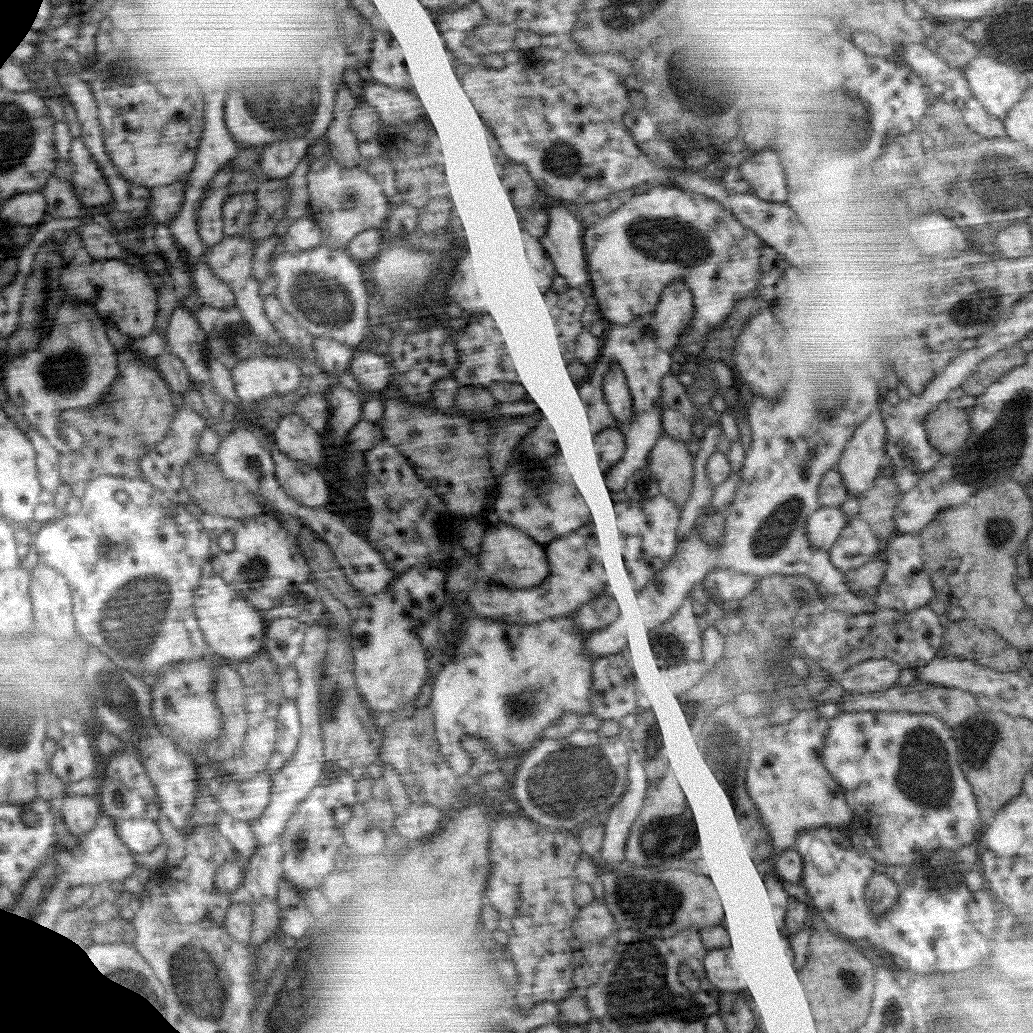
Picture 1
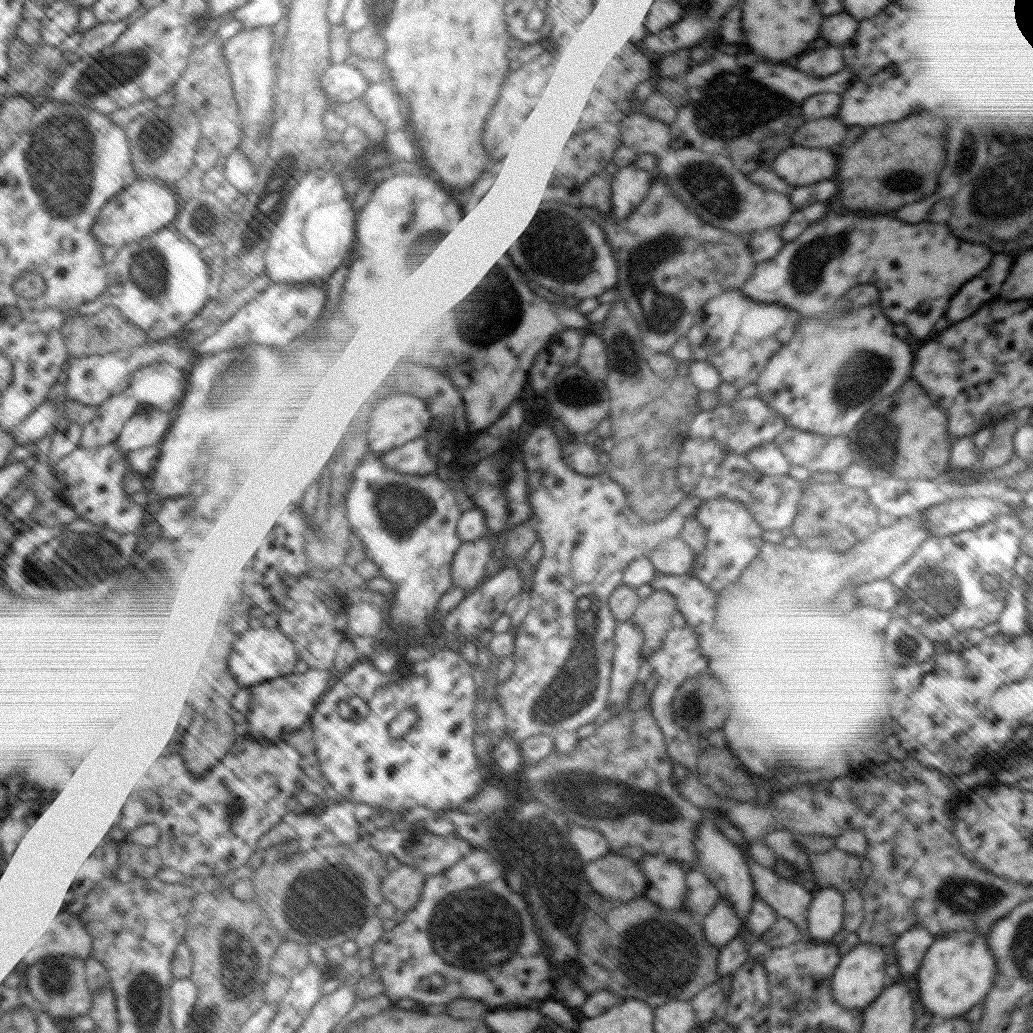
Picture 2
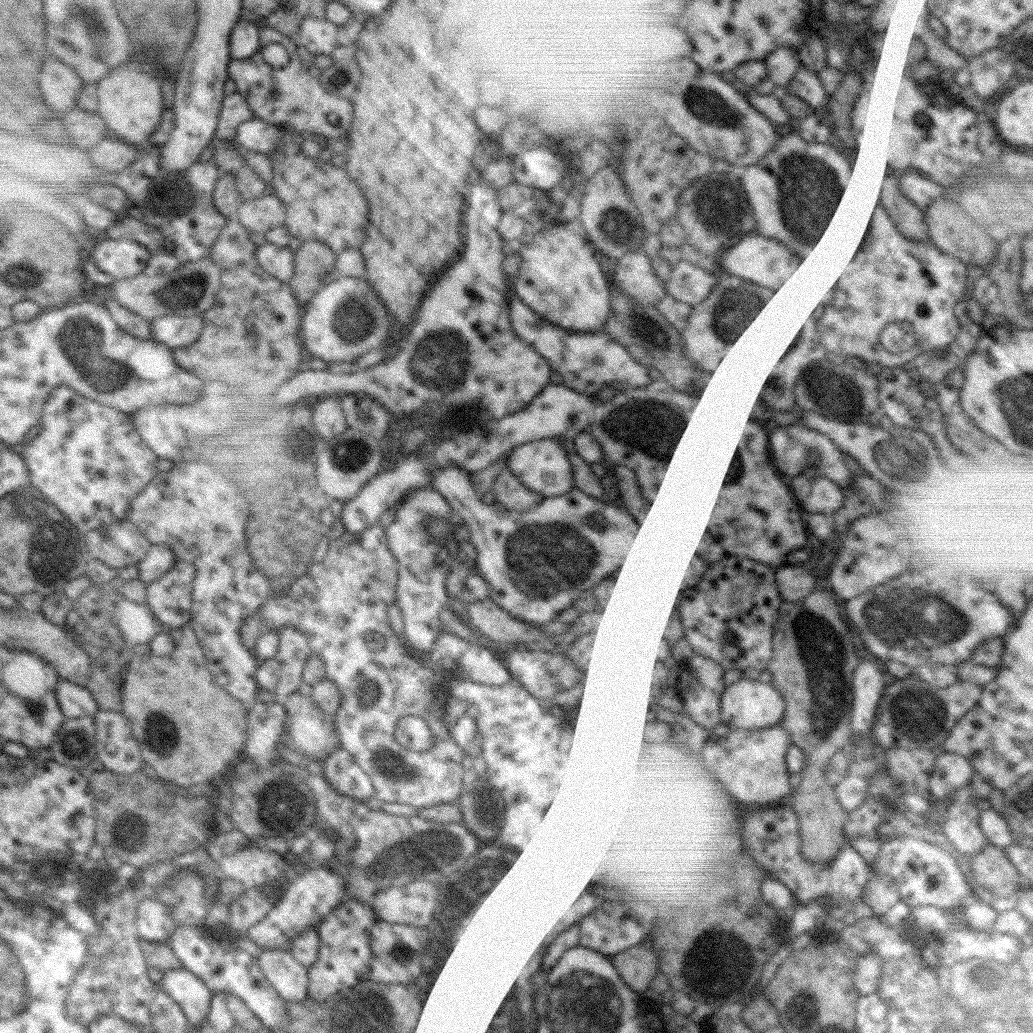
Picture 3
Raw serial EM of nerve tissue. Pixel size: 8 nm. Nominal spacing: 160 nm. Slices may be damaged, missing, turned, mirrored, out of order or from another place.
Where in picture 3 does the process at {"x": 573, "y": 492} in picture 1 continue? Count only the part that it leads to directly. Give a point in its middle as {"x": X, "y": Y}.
{"x": 515, "y": 497}

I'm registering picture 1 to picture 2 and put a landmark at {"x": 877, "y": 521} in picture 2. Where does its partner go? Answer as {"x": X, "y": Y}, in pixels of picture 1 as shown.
{"x": 1016, "y": 668}

